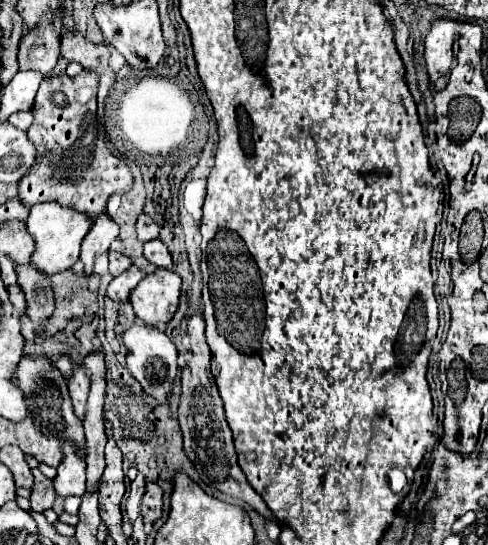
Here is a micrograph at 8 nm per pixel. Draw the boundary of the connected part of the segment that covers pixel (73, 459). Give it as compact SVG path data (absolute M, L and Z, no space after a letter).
M64 444L64 460L58 466L58 474L52 480L54 490L60 498L82 496L86 490L86 462L72 444Z

